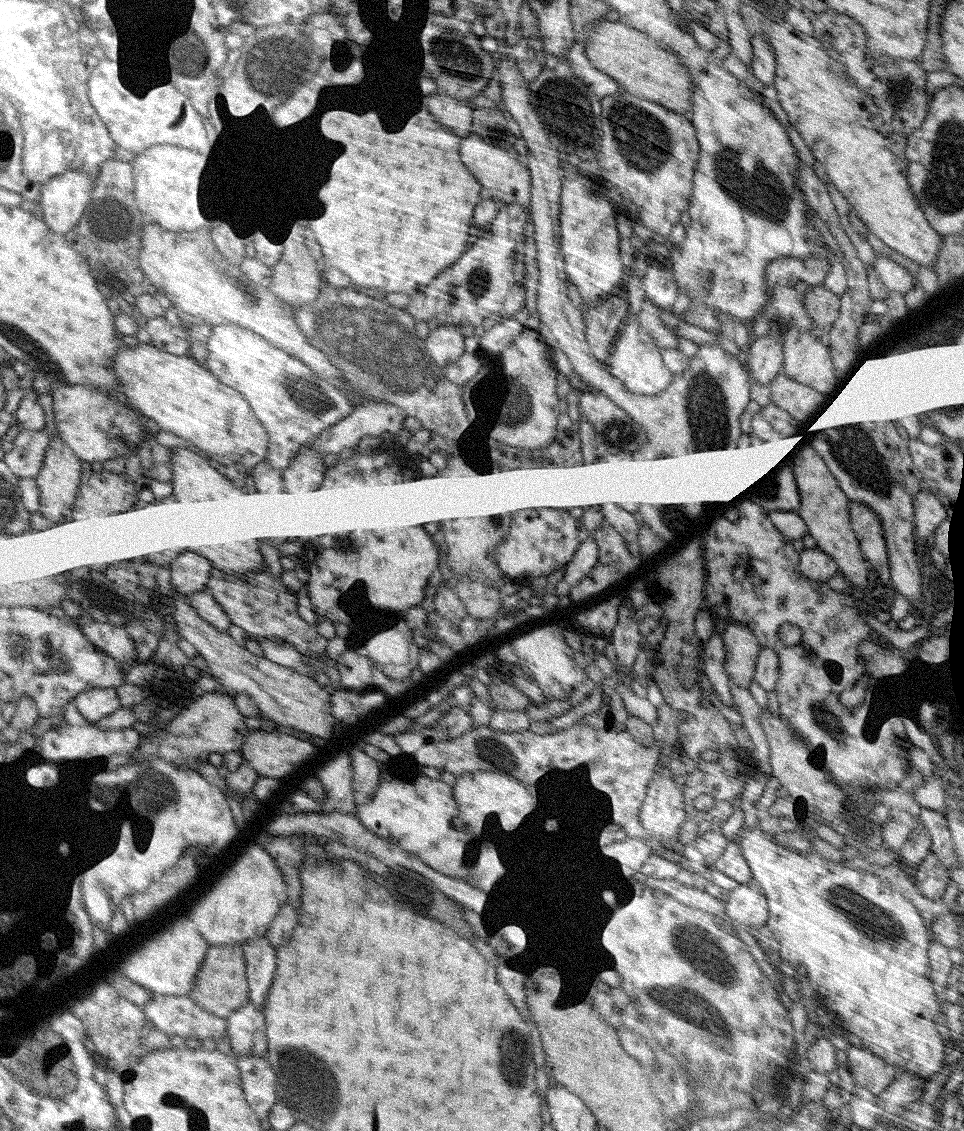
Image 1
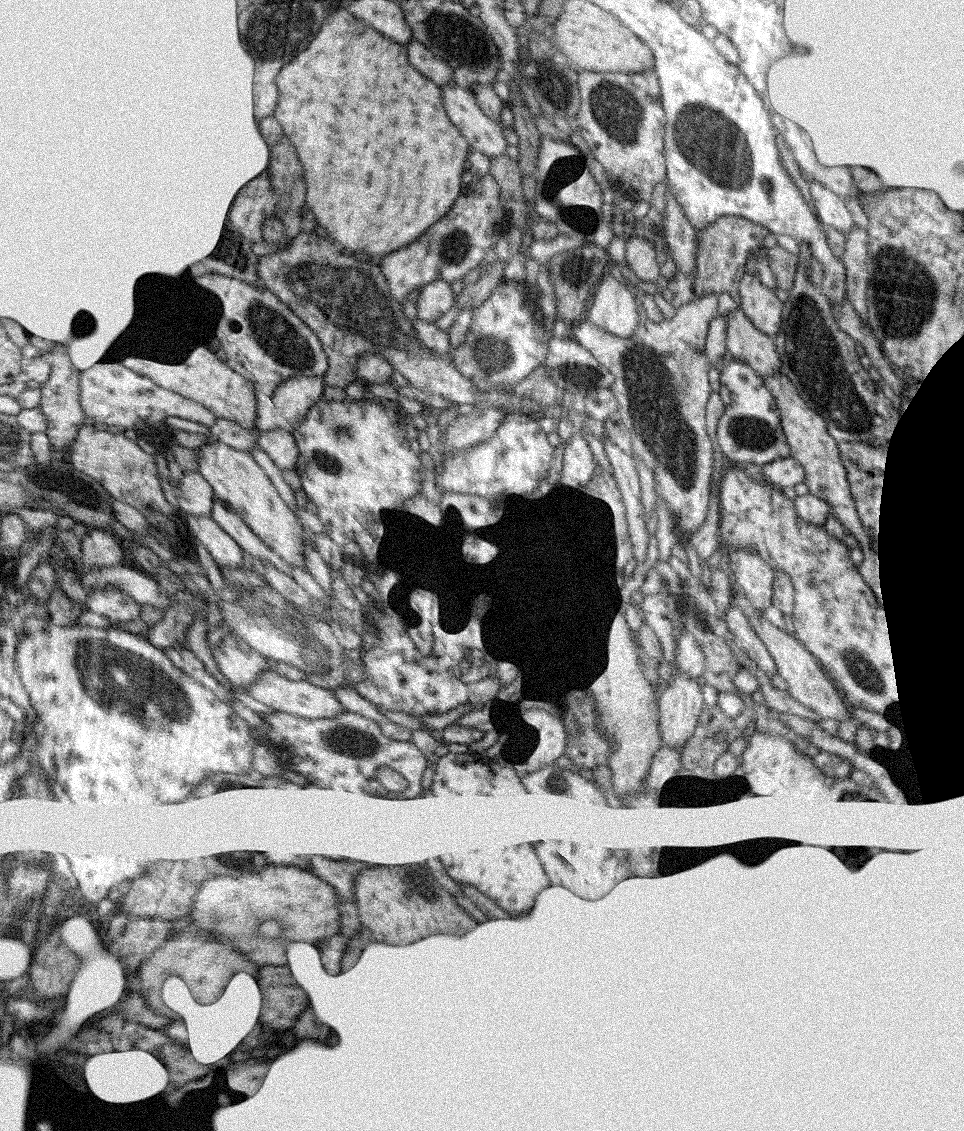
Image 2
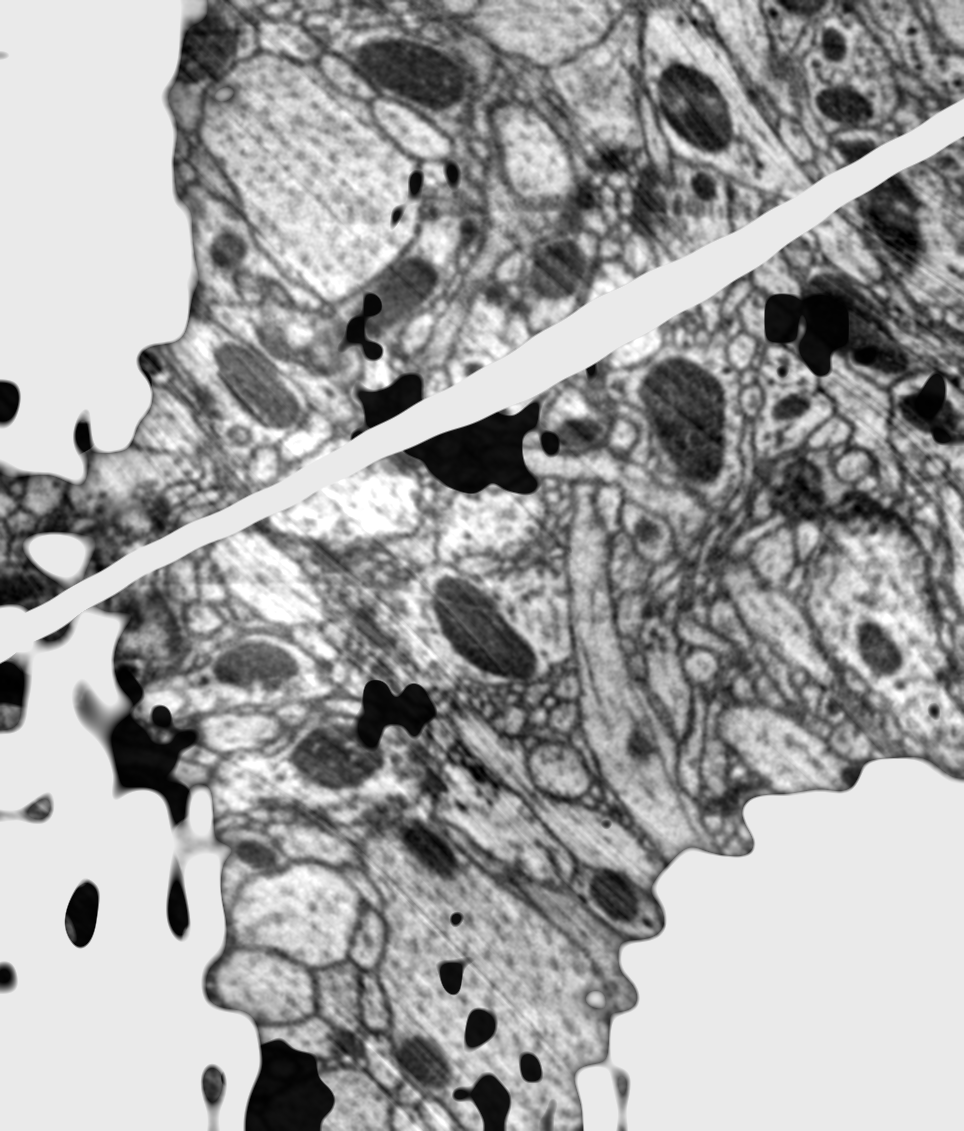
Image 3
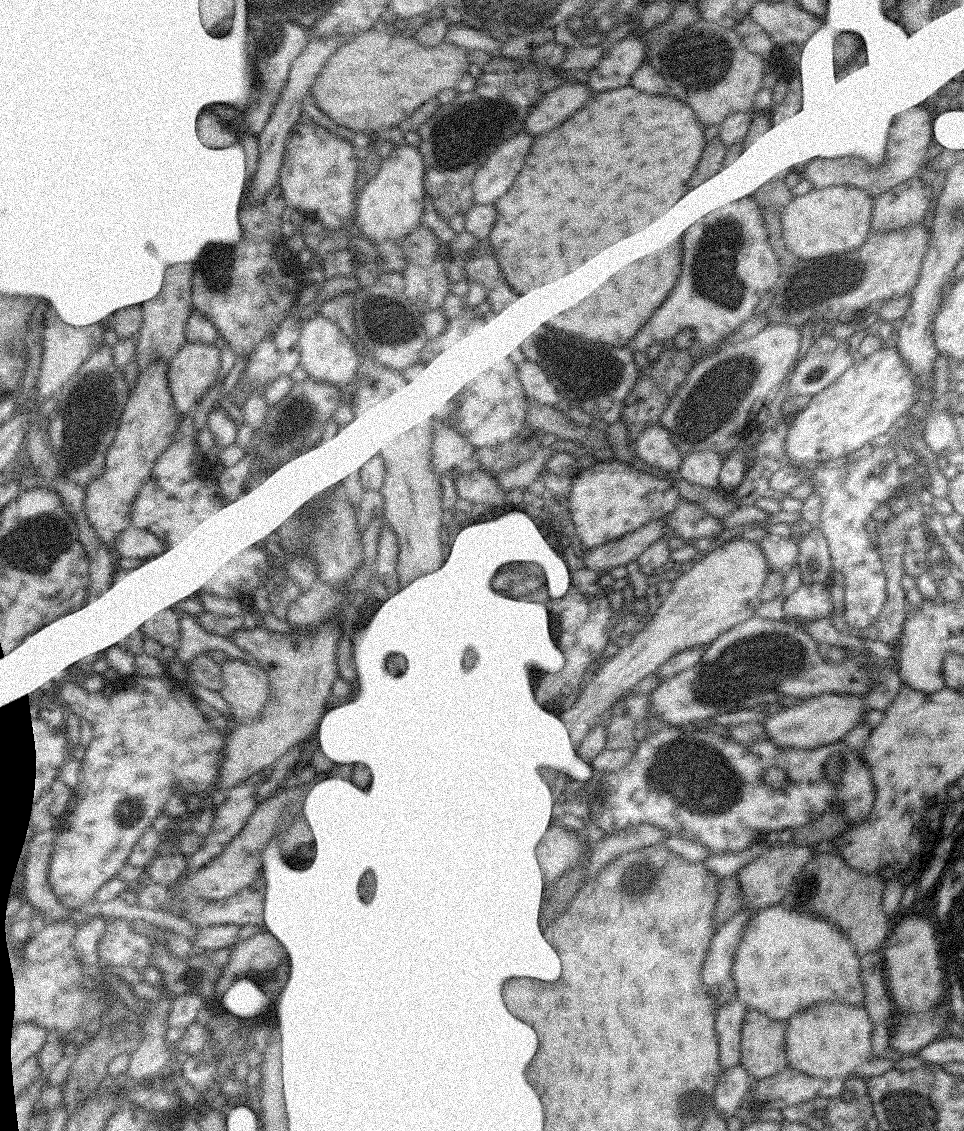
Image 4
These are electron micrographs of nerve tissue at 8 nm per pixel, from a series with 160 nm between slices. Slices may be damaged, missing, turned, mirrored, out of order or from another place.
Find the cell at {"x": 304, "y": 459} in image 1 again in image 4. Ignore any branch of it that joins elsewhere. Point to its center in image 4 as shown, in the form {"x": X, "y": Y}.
{"x": 653, "y": 446}

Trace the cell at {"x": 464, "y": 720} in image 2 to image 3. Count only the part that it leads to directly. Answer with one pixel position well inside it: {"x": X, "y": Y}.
{"x": 511, "y": 720}

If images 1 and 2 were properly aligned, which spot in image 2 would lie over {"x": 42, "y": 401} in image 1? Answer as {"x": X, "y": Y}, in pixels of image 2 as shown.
{"x": 55, "y": 366}

